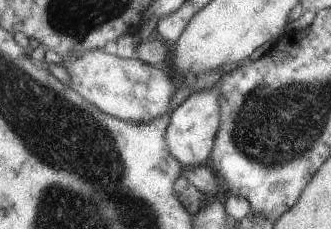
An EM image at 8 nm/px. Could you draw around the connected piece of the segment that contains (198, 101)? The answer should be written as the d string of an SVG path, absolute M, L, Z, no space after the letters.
M219 82L211 88L191 92L169 115L165 133L167 150L183 168L201 164L213 148L214 138L219 128Z

